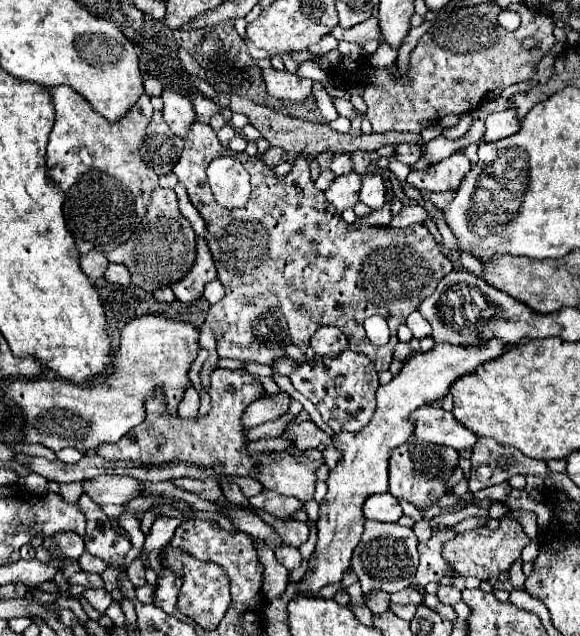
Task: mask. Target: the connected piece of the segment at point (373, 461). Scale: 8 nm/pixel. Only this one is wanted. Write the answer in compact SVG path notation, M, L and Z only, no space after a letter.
M499 339L481 341L479 345L447 345L435 343L427 353L411 355L401 373L395 375L389 383L377 389L377 411L367 427L359 433L339 433L333 435L333 445L341 453L341 461L327 477L327 495L319 505L319 523L317 523L317 547L315 547L315 565L309 565L305 577L301 579L299 589L317 593L323 585L339 583L343 573L349 569L349 559L359 543L363 533L363 503L373 493L387 491L387 461L393 449L405 443L413 431L415 423L409 421L409 415L423 407L431 405L437 399L443 399L449 391L449 385L467 373L473 373L481 363L501 357L507 351L507 343Z

